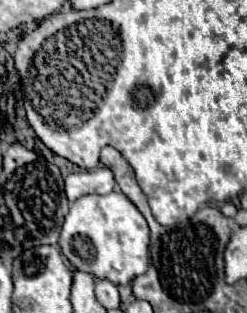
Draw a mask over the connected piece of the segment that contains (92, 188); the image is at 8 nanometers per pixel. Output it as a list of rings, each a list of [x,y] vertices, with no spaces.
[[[98,167],[94,171],[78,171],[64,177],[66,181],[66,195],[68,201],[74,201],[74,197],[82,197],[88,193],[110,193],[116,187],[114,175],[108,167]]]

